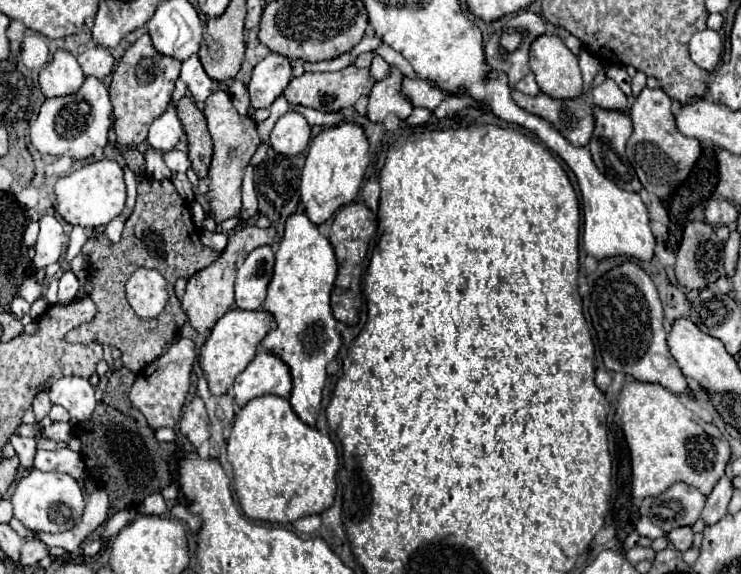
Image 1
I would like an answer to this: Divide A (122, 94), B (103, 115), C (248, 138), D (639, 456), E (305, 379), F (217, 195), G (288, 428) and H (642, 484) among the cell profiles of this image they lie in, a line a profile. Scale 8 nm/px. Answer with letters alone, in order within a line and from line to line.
A
B
C F
D H
E
G

